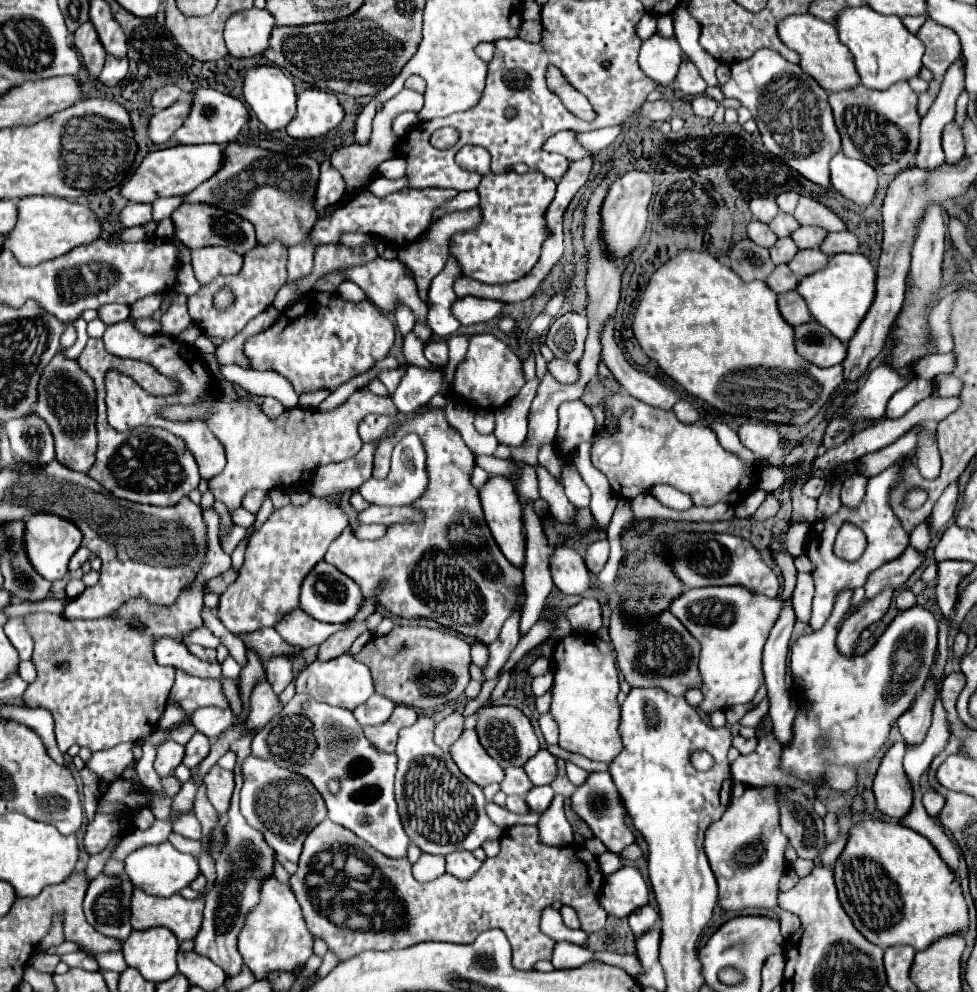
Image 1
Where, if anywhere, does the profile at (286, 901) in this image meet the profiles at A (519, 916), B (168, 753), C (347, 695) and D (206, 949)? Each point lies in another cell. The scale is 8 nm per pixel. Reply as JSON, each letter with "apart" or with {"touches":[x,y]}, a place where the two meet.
{"A":{"touches":[301,912]},"B":"apart","C":"apart","D":{"touches":[245,918]}}

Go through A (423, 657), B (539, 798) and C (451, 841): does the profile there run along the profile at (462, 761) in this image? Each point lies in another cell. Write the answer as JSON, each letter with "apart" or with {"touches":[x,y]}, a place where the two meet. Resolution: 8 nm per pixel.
{"A":"apart","B":"apart","C":{"touches":[463,773]}}

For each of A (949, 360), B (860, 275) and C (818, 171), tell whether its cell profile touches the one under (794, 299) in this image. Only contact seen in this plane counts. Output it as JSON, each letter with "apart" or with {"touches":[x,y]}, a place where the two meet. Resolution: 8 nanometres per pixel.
{"A":"apart","B":{"touches":[806,303]},"C":"apart"}

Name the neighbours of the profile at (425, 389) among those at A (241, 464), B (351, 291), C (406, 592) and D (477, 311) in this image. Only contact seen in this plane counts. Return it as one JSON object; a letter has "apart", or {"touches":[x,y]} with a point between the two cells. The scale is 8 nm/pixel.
{"A":{"touches":[394,404]},"B":"apart","C":{"touches":[412,410]},"D":"apart"}

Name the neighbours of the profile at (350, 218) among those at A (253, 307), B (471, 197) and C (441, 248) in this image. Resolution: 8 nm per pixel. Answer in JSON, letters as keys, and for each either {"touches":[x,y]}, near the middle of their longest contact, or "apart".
{"A":{"touches":[286,266]},"B":{"touches":[443,205]},"C":{"touches":[419,237]}}

